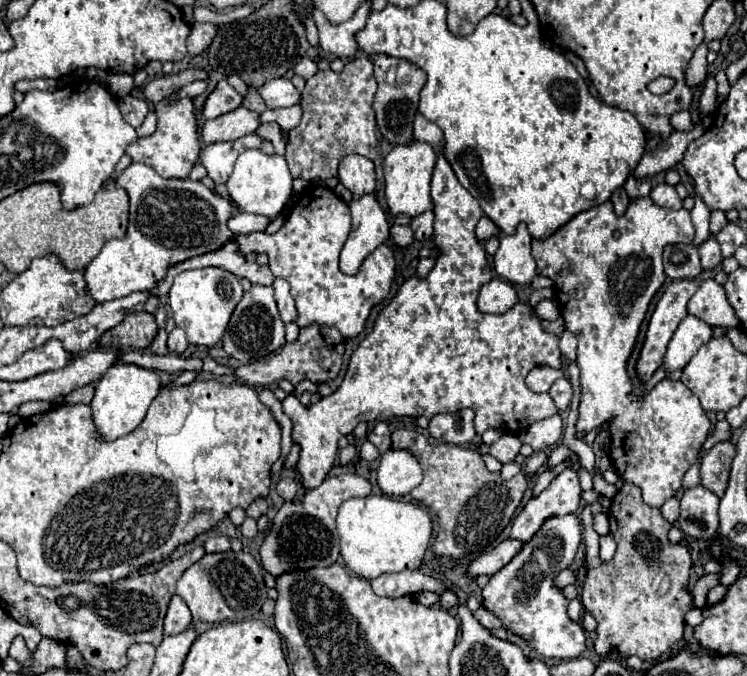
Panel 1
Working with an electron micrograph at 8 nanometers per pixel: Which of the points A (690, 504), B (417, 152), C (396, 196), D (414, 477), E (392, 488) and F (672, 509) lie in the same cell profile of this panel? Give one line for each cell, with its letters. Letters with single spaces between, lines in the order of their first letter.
A
B C
D E
F

